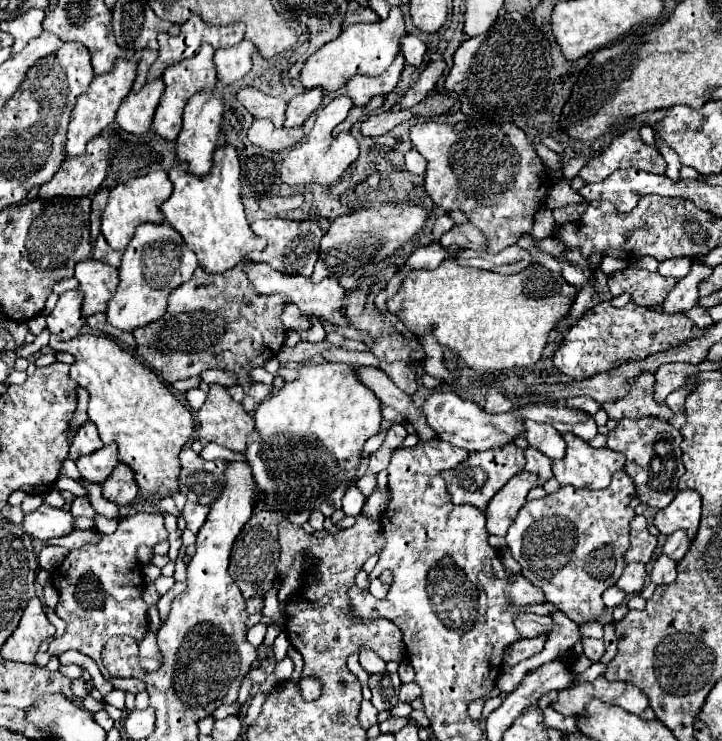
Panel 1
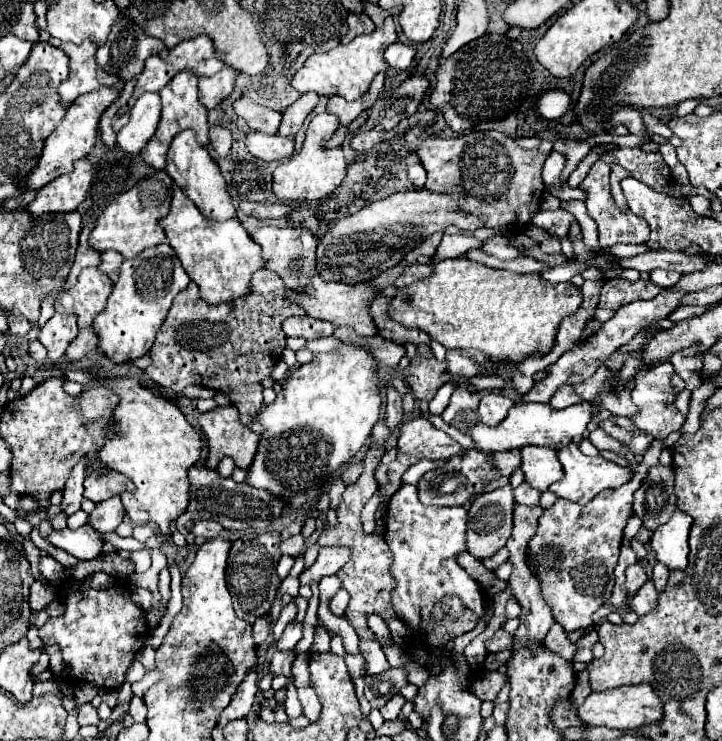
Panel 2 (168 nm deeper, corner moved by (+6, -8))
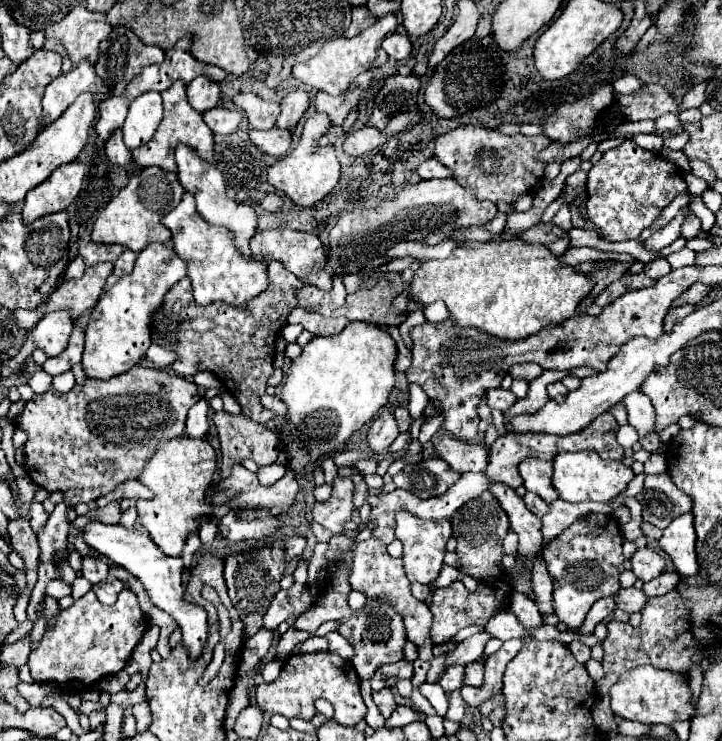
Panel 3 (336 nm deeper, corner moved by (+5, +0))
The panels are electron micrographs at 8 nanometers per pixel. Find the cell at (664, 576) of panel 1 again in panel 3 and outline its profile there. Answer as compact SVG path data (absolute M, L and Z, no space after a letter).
M629 587L629 589L619 589L619 593L615 595L615 605L617 609L625 611L625 613L635 613L641 611L643 605L647 603L647 597L641 589Z

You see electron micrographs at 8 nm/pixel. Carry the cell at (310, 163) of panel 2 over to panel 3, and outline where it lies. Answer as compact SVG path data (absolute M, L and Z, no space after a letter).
M317 113L313 117L309 117L305 121L299 145L283 159L275 161L269 169L267 169L267 181L269 185L273 185L275 189L281 189L295 205L299 207L311 207L317 201L321 201L327 193L333 191L333 187L339 181L339 161L335 157L335 149L333 147L319 147L319 139L327 133L327 129L331 127L329 117L323 113Z

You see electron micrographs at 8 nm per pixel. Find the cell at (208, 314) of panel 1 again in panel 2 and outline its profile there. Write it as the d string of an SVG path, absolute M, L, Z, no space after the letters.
M258 269L250 279L250 293L238 297L228 303L210 305L202 301L198 285L190 283L178 297L174 299L166 321L162 323L158 337L150 349L150 367L146 367L146 375L162 389L170 389L168 393L180 393L188 385L202 385L214 391L222 391L230 397L232 405L236 405L240 413L240 421L250 425L252 419L262 409L262 385L260 381L270 375L272 367L280 361L282 351L286 347L286 335L282 331L282 321L292 315L304 315L304 309L294 305L284 297L284 281L272 273L270 269Z

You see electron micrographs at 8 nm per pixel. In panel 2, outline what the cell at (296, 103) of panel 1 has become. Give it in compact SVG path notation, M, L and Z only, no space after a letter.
M306 93L296 103L292 103L282 113L282 123L280 123L278 135L282 135L282 137L294 137L300 131L300 127L302 127L304 119L308 117L308 113L316 107L316 103L318 103L318 95L316 93Z

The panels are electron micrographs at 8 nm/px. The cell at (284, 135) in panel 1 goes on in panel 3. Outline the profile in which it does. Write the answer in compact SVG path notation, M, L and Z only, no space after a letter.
M267 129L267 131L249 131L249 139L267 155L281 157L291 145L291 131L287 129Z

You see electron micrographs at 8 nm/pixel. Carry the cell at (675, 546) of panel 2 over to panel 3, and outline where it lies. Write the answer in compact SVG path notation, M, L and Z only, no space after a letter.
M685 513L683 517L671 521L659 541L661 549L673 559L681 577L695 577L699 573L695 541L697 535L693 529L693 513Z

